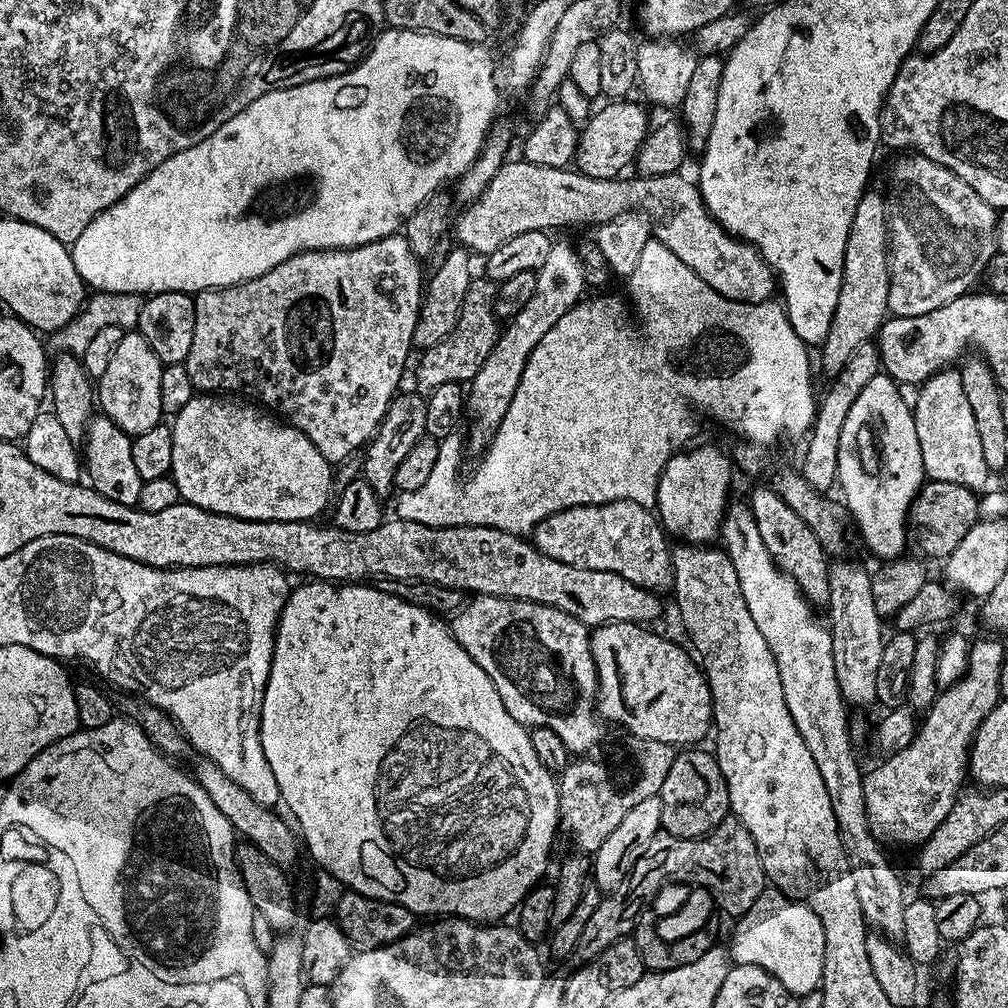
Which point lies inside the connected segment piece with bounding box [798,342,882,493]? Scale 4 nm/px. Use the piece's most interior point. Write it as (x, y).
(820, 466)

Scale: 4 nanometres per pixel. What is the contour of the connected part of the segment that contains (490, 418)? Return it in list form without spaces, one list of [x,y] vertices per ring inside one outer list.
[[[557,239],[550,246],[550,255],[546,263],[536,272],[534,295],[526,301],[526,306],[518,310],[518,314],[503,325],[500,336],[496,340],[494,350],[490,350],[490,358],[482,362],[482,370],[474,374],[474,378],[466,388],[466,412],[472,416],[472,425],[468,428],[466,444],[483,453],[494,438],[498,426],[502,426],[502,418],[506,418],[506,410],[510,410],[510,402],[514,398],[514,390],[518,390],[518,382],[522,382],[522,370],[526,370],[526,362],[530,354],[534,354],[534,346],[546,338],[546,330],[562,318],[575,304],[581,303],[586,292],[584,283],[584,261],[581,260],[577,245],[567,244]]]

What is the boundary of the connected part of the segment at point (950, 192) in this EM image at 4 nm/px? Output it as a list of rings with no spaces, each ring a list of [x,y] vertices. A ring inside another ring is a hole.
[[[904,154],[888,176],[888,239],[890,241],[890,298],[892,316],[930,314],[954,298],[971,293],[976,279],[985,275],[996,252],[997,209],[983,200],[958,174],[919,154]]]

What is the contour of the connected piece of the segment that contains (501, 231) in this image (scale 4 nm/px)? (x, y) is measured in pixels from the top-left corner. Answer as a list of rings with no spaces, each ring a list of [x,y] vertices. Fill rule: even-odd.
[[[517,158],[513,162],[505,162],[498,170],[498,174],[494,174],[494,178],[490,178],[490,186],[486,186],[486,190],[482,190],[482,194],[477,200],[472,201],[463,209],[464,213],[457,215],[454,220],[454,234],[456,230],[455,243],[461,248],[468,249],[469,253],[476,254],[481,252],[481,257],[486,258],[494,250],[498,250],[498,246],[502,246],[502,242],[510,242],[510,238],[518,238],[518,234],[526,234],[530,230],[538,230],[543,232],[545,230],[553,230],[552,228],[568,228],[571,224],[592,224],[591,226],[599,226],[610,222],[614,218],[618,218],[623,212],[635,212],[637,210],[644,213],[648,217],[652,226],[652,236],[658,242],[662,242],[662,246],[666,246],[666,250],[670,250],[672,254],[678,254],[678,258],[682,258],[682,262],[686,262],[686,266],[690,266],[690,270],[694,270],[696,274],[708,286],[713,288],[718,294],[722,294],[728,300],[740,300],[743,304],[762,304],[773,299],[772,295],[777,295],[778,292],[778,277],[772,271],[772,267],[765,262],[762,254],[754,247],[753,244],[747,244],[746,241],[738,239],[737,236],[731,236],[724,227],[717,222],[714,217],[708,212],[707,206],[704,204],[704,199],[700,193],[699,187],[695,183],[692,184],[680,172],[671,172],[665,176],[640,176],[636,180],[624,180],[628,178],[617,178],[615,180],[603,180],[602,178],[590,178],[586,174],[573,170],[571,167],[555,168],[554,166],[534,166],[530,161],[523,158]]]

